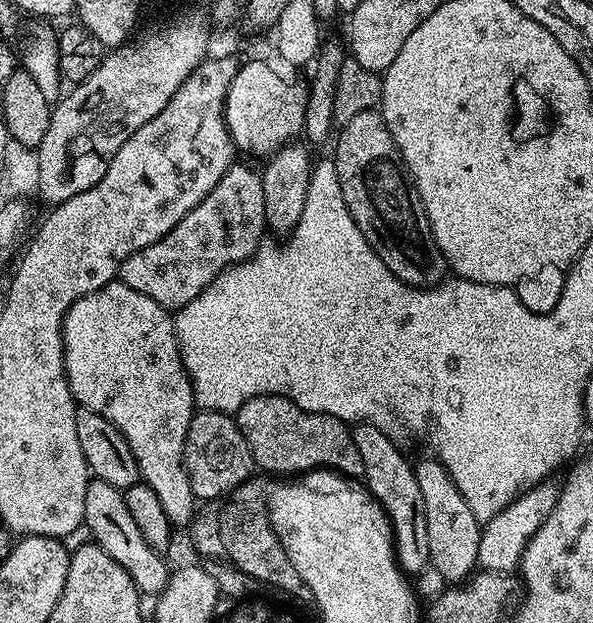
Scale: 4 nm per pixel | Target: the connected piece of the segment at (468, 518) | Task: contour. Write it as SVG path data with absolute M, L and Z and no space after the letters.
M428 457L425 463L417 462L415 468L418 489L422 489L422 505L426 505L426 534L430 544L428 562L432 569L441 574L445 584L459 585L477 570L482 525L441 463Z

